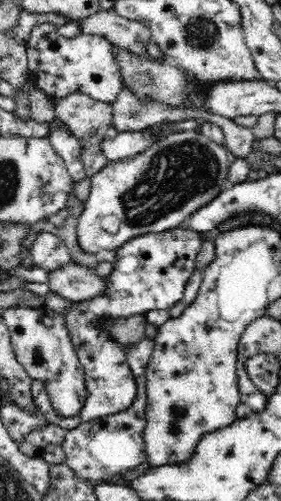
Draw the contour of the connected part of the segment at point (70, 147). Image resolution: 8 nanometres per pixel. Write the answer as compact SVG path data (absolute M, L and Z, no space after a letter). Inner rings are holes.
M54 120L49 123L48 138L54 152L64 160L66 169L75 183L82 181L87 176L87 173L82 164L82 145L80 140L74 134L70 134L68 130L58 126Z

